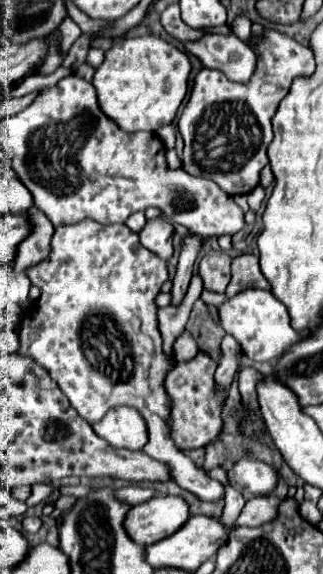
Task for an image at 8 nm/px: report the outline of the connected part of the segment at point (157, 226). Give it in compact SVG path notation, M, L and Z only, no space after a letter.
M153 219L139 233L141 245L155 253L159 259L169 261L173 255L173 225L167 219Z

